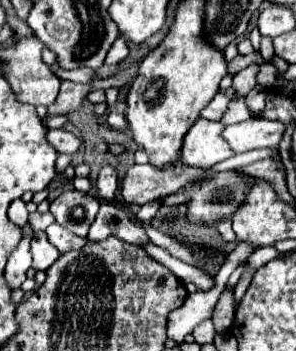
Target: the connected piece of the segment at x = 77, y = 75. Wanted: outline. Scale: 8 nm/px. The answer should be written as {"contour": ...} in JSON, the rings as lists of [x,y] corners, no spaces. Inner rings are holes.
{"contour":[[[51,67],[51,71],[53,71],[59,79],[69,79],[69,81],[75,81],[75,83],[91,83],[91,81],[97,81],[95,71],[89,69],[89,67],[81,67],[81,69],[73,69],[73,71],[65,71],[65,69]]]}

